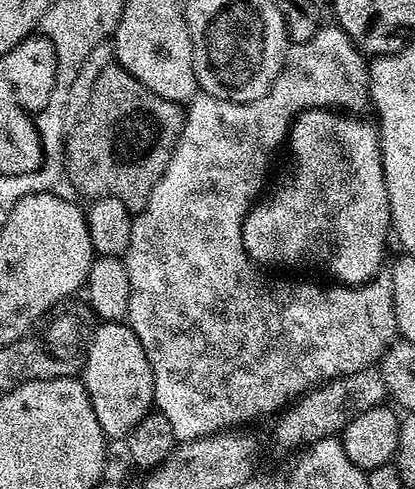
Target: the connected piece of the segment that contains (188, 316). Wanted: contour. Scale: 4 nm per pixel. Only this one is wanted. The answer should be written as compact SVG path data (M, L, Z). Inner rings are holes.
M327 24L319 29L317 36L308 42L296 42L287 51L287 62L283 65L279 79L265 98L256 102L230 102L217 96L209 96L202 92L195 95L185 106L185 121L179 142L175 145L173 156L167 165L167 171L153 188L147 207L131 223L131 243L125 255L131 295L129 296L129 312L126 321L131 331L141 340L141 348L145 348L145 356L149 360L149 368L155 381L155 401L158 413L169 420L176 439L180 443L192 442L198 438L208 438L211 434L234 431L236 428L247 428L250 422L258 418L278 415L287 409L292 402L303 397L308 390L322 386L333 378L340 378L358 370L374 367L382 359L391 343L396 341L395 305L390 281L380 276L373 282L363 286L344 286L327 284L318 286L315 282L286 282L283 278L263 278L264 271L252 262L243 243L243 222L247 213L256 205L257 199L264 193L263 181L271 170L271 161L279 149L284 149L289 138L291 123L304 110L338 110L340 112L363 112L371 102L371 72L368 59L355 41L340 30L338 25Z

